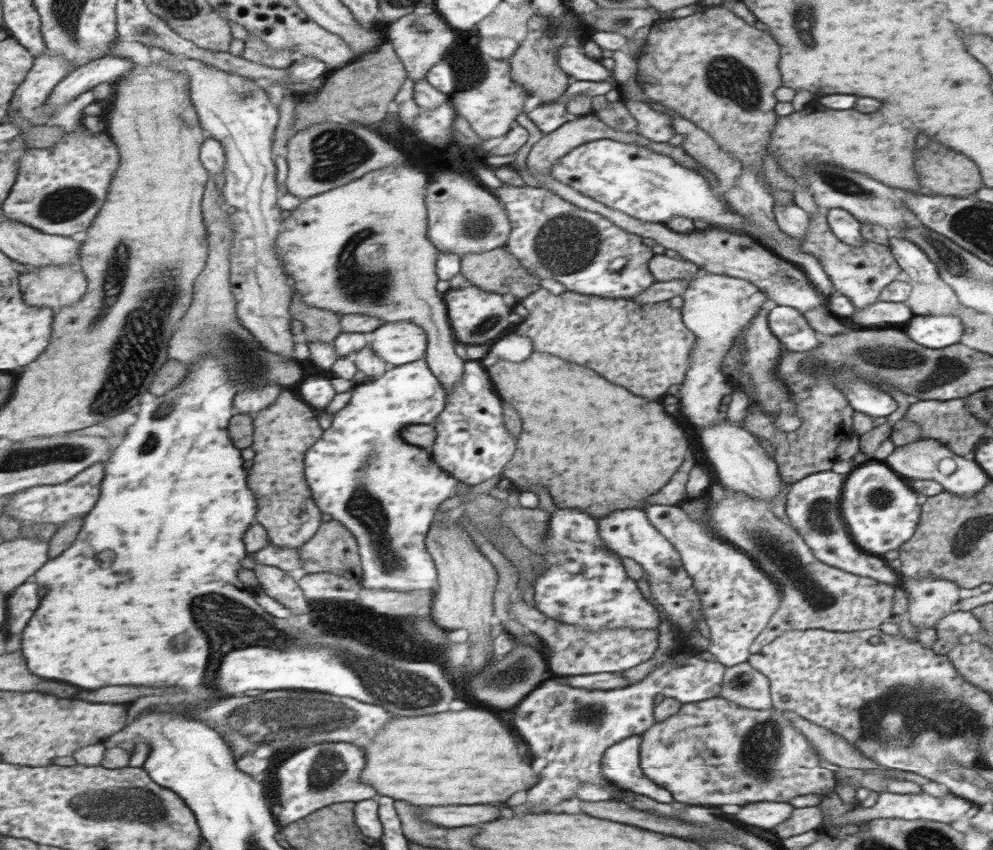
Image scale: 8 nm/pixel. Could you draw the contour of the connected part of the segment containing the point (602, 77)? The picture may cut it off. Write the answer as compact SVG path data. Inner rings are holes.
M577 43L565 44L556 50L559 68L574 81L607 82L612 72L601 65L600 60L587 58Z

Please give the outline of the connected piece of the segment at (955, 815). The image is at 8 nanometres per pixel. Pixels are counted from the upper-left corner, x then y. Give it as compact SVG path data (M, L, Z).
M877 792L877 800L873 806L864 808L857 805L853 810L846 812L844 816L840 816L834 820L834 825L854 824L857 822L865 822L871 819L896 818L903 820L923 819L938 823L950 824L958 820L972 806L968 800L955 796L947 792L943 797L935 797L927 793L917 794L893 794L891 792Z

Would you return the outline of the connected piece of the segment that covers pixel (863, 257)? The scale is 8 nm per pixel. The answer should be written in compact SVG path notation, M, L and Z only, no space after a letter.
M817 206L816 211L808 215L807 234L803 240L797 241L802 252L812 254L829 277L835 293L846 296L852 306L865 308L878 300L878 294L889 284L903 277L900 266L892 257L890 249L875 242L865 242L851 246L839 242L830 232L826 221L826 209Z

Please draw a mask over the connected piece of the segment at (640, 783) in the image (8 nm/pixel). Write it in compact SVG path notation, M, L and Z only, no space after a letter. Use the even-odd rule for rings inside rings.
M640 735L629 736L615 743L602 755L602 775L620 788L627 788L635 794L647 796L651 800L659 800L669 804L671 794L651 780L647 780L641 772L638 759Z

